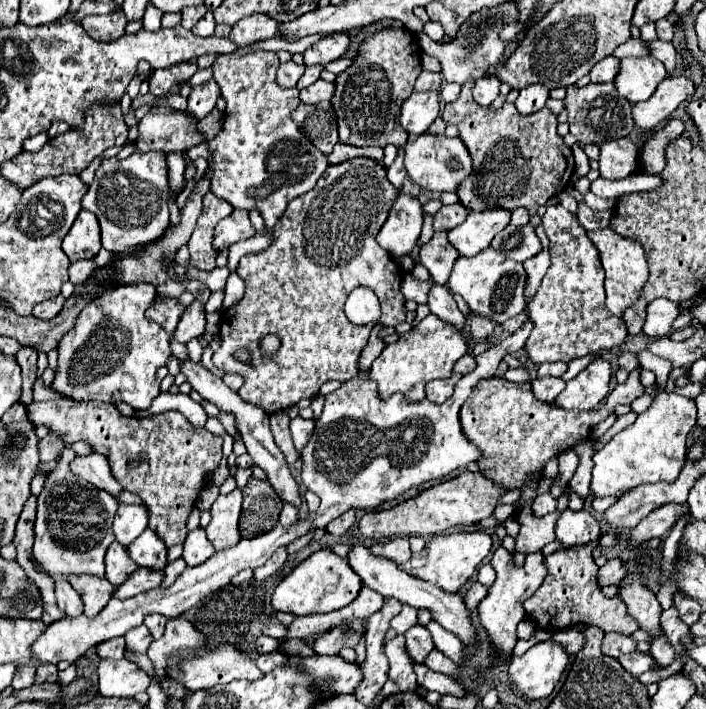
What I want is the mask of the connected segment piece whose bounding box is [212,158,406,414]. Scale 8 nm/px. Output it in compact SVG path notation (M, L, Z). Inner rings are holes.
M354 158L342 164L334 164L330 166L330 170L326 170L326 174L322 174L314 190L300 194L298 198L294 198L294 202L290 202L272 230L274 242L270 244L270 248L260 254L244 256L240 260L236 272L246 282L246 294L236 306L222 312L222 346L214 352L212 362L224 372L244 376L246 382L238 390L238 394L242 394L246 402L254 402L266 414L274 414L288 406L294 406L302 398L314 398L320 386L328 380L346 382L358 374L356 362L374 326L356 326L346 318L344 302L354 288L366 286L378 296L380 306L384 308L378 324L396 326L398 322L406 320L406 298L400 292L402 270L398 270L390 254L386 254L386 250L382 250L382 246L376 242L378 230L382 228L382 222L386 222L390 202L394 202L396 196L398 190L394 190L390 182L386 182L384 166L378 166L368 158ZM268 334L280 338L280 348L272 356L266 356L260 350L262 336ZM238 348L248 348L252 352L254 362L250 366L238 362L232 356L232 352Z

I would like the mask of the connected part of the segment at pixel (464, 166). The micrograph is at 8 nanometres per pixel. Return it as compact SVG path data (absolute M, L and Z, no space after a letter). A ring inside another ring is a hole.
M428 134L410 138L404 144L404 166L408 176L426 190L436 192L456 192L458 182L472 172L470 154L460 138L448 138L444 134Z

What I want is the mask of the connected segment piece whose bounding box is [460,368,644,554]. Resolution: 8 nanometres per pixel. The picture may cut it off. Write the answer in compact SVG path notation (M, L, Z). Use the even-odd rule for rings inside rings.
M640 368L632 370L628 380L624 384L618 384L608 396L606 404L600 410L562 410L556 404L546 404L536 400L532 394L532 388L528 382L508 382L504 378L486 378L476 384L470 398L464 402L460 410L460 422L466 438L474 442L486 458L478 464L482 468L482 474L488 478L494 478L500 486L506 486L506 490L520 488L522 506L516 512L516 518L520 522L520 536L516 538L516 552L530 554L544 548L548 542L552 542L554 536L554 524L558 520L558 514L546 514L546 518L532 518L530 514L530 502L536 498L534 488L536 482L528 482L526 478L534 472L540 472L544 464L554 458L556 454L576 446L578 442L586 440L590 434L590 428L600 424L606 416L614 412L618 404L630 404L632 400L640 398L644 394L642 382L640 382Z

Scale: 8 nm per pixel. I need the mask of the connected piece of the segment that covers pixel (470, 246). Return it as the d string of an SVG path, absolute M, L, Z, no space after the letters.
M506 210L468 212L466 220L448 232L448 242L460 252L460 256L474 256L488 248L492 238L504 230L508 222L510 212Z

